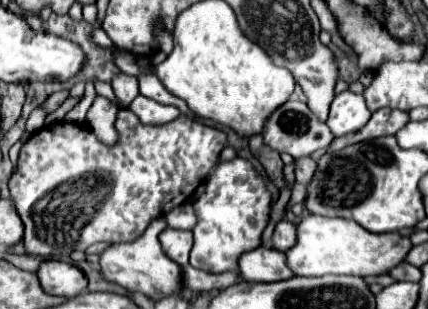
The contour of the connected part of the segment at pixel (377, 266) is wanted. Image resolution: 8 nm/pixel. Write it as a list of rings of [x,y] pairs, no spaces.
[[[320,215],[302,217],[302,221],[298,223],[298,239],[296,239],[296,227],[290,221],[286,219],[278,221],[272,233],[272,245],[274,249],[284,251],[286,265],[294,275],[312,275],[312,277],[322,277],[322,275],[366,277],[366,275],[388,273],[394,265],[404,261],[406,253],[412,247],[410,239],[400,237],[398,233],[374,235],[364,227],[358,227],[358,223],[350,219],[326,219]]]

